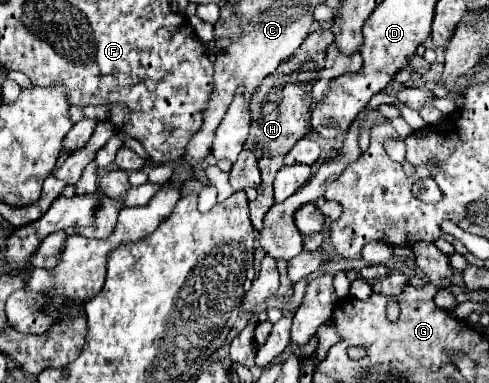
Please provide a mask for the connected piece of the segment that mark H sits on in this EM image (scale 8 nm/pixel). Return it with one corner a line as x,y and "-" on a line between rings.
318,29
310,33
304,43
296,49
296,55
290,55
280,67
268,75
260,83
260,87
252,93
250,99
250,111
252,111
252,127
248,133
248,139
244,145
250,145
252,151
258,157
258,167
262,171
262,185
258,187
258,197
250,203
250,221
256,231
262,229
264,213
274,205
274,175
284,165
284,155
292,149
292,145
308,133
308,121
306,121
306,109
308,109
308,95
312,85
318,79
318,71
324,67
324,57
328,45
334,41
332,31

